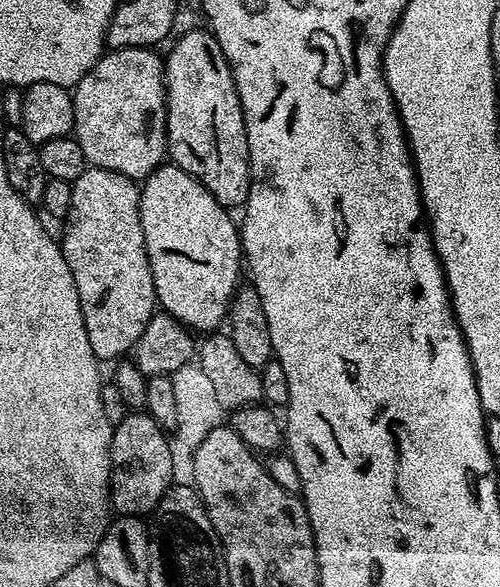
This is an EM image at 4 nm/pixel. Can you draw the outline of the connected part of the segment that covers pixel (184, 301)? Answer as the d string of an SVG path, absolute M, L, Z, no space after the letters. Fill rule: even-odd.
M172 162L163 163L161 168L141 181L138 209L157 303L165 313L195 333L213 333L221 325L218 323L227 319L230 299L240 287L238 275L244 272L242 237L235 217L233 220L227 208L216 202L216 198L212 198L210 191L196 177L180 170Z

